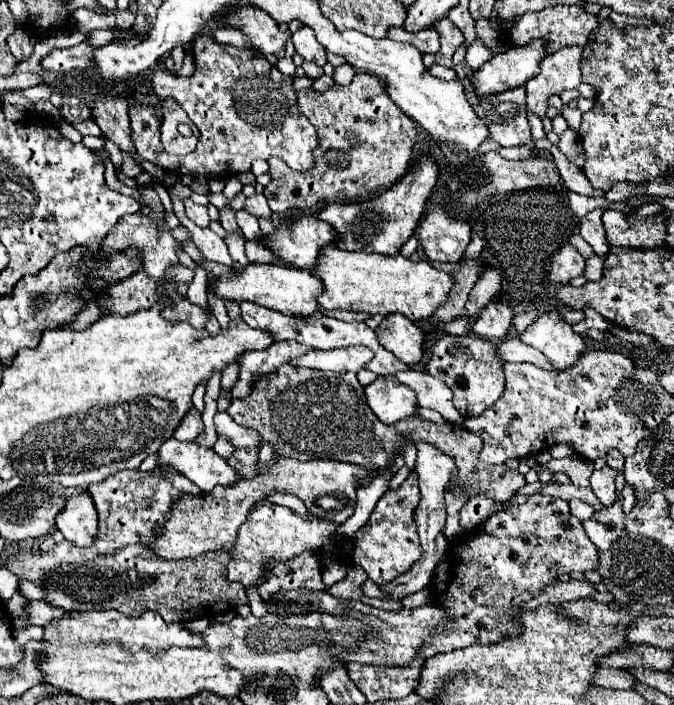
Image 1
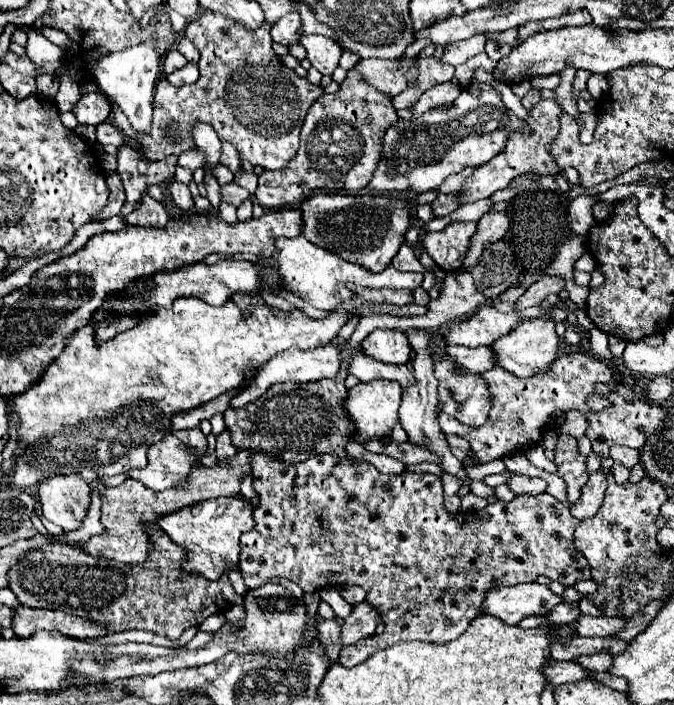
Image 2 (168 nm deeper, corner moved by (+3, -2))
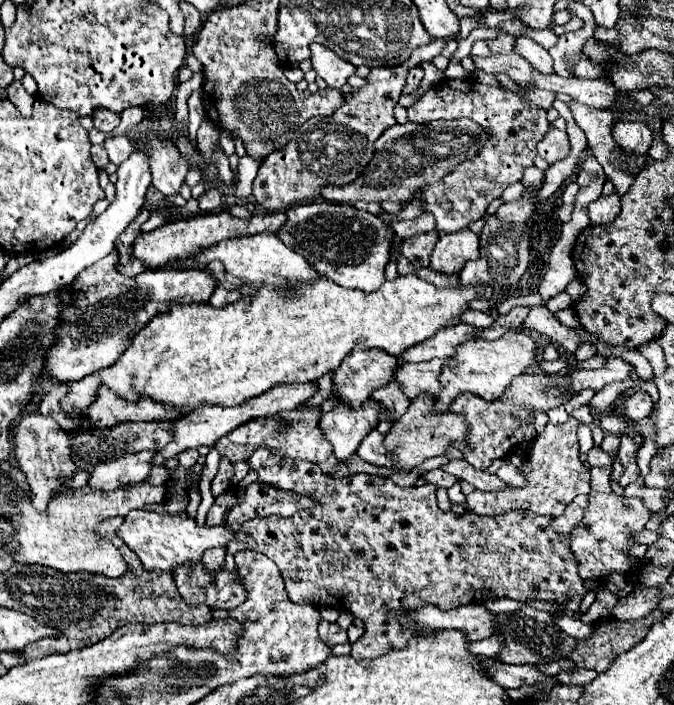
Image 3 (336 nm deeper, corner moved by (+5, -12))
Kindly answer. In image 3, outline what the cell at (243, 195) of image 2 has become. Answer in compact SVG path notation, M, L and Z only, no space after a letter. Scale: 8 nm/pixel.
M209 188L205 194L199 196L199 208L201 208L203 212L217 212L219 206L223 204L223 202L221 202L221 196L223 196L223 194L221 194L217 188Z

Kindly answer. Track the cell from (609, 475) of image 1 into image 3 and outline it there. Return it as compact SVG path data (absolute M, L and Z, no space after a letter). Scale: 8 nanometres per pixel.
M577 496L573 498L573 502L567 506L567 510L559 516L559 518L553 518L551 526L557 530L557 532L563 532L563 534L569 534L579 522L581 522L581 516L585 514L585 508L589 506L589 498L587 496Z

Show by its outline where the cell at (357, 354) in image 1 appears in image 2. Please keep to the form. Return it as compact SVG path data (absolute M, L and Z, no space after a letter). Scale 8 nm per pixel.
M321 346L321 348L313 348L313 350L285 350L283 354L277 354L267 364L261 366L259 374L255 374L251 384L247 388L239 390L237 396L231 400L231 408L243 408L247 402L253 402L259 396L263 396L273 384L281 384L281 382L305 384L305 382L315 382L315 380L323 380L323 378L335 378L337 370L339 370L339 352L335 346Z

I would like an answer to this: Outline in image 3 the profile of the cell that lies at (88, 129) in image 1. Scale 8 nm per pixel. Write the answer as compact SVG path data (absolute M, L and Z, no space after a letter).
M123 134L111 136L111 138L105 140L103 146L105 146L107 154L109 154L109 160L119 166L121 164L121 152L129 152L129 138L123 136Z

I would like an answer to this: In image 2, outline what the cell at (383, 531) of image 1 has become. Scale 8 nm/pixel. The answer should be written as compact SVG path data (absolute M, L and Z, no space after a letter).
M253 452L249 462L251 462L251 472L253 472L253 488L259 494L261 504L259 504L259 508L253 510L255 528L241 536L239 572L243 574L245 586L249 590L253 590L253 588L259 588L259 586L269 583L271 578L285 578L297 584L299 588L303 588L303 592L319 592L323 588L333 588L333 586L341 588L341 586L353 586L353 584L363 588L367 592L365 600L373 608L379 610L381 620L385 622L385 626L389 630L385 630L383 634L369 636L367 638L369 646L347 646L347 648L341 648L341 654L339 654L337 662L347 666L347 668L365 662L375 650L383 650L387 646L393 646L395 642L409 642L409 640L447 642L451 638L457 638L459 634L463 634L463 630L467 630L471 620L475 616L479 616L479 602L483 602L483 594L487 592L487 588L499 588L499 584L501 586L527 584L527 582L535 582L539 576L543 575L552 581L558 580L565 587L573 586L575 580L589 580L591 578L587 560L573 546L573 532L579 526L579 520L571 515L569 508L564 506L556 507L555 498L550 494L543 493L537 496L521 494L521 496L515 496L507 504L495 502L495 504L489 504L483 510L451 514L443 506L443 486L441 486L441 480L437 476L433 476L433 474L419 474L419 472L407 472L405 470L401 474L387 476L387 474L381 474L375 466L371 466L367 462L351 462L349 458L335 458L331 454L311 456L305 462L283 462L283 460L271 458L267 454L263 454L263 452Z

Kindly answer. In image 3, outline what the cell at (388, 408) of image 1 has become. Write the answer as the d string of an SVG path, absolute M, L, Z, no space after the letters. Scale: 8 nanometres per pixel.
M369 400L359 408L337 404L333 410L321 416L321 430L333 444L333 454L339 460L347 460L359 448L361 440L377 428L385 410L377 400Z

